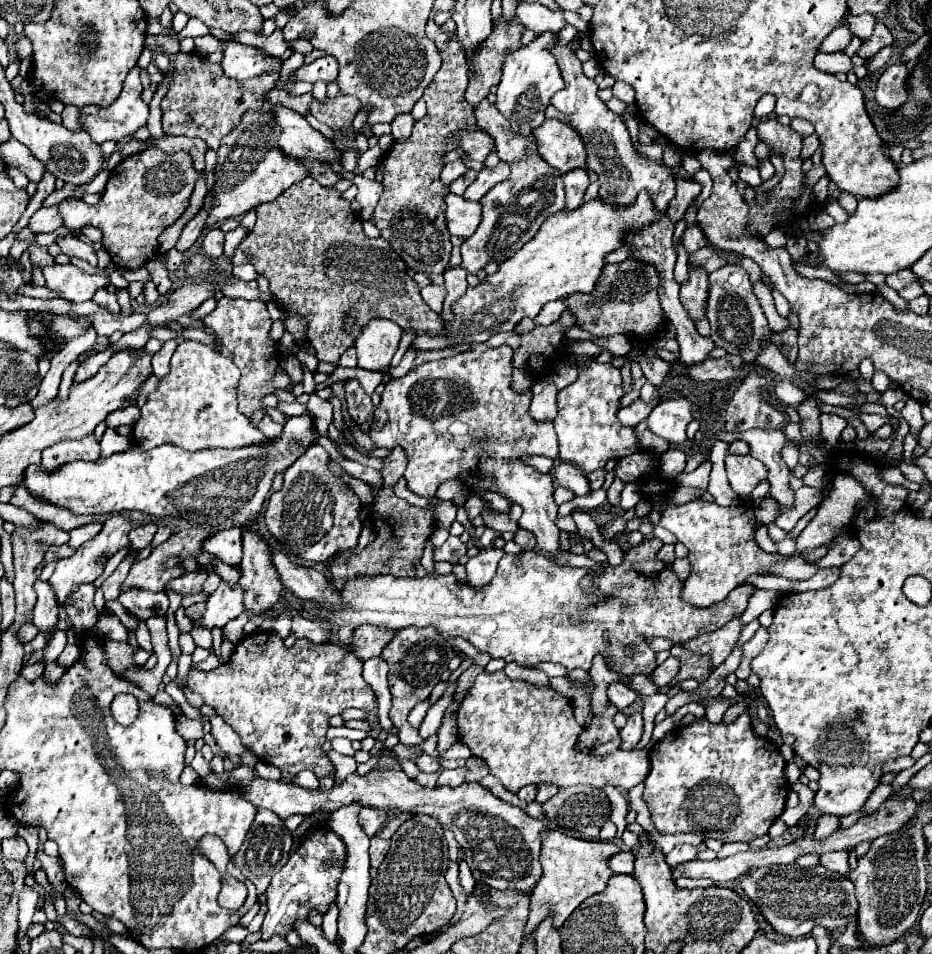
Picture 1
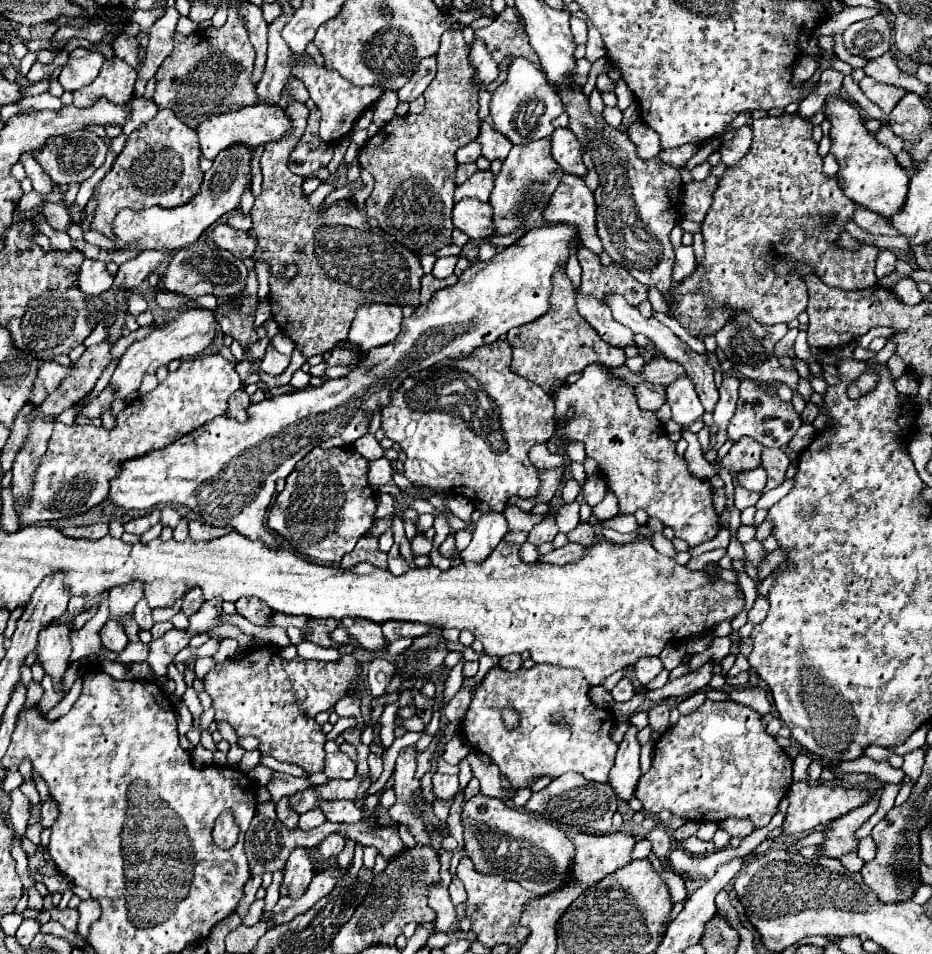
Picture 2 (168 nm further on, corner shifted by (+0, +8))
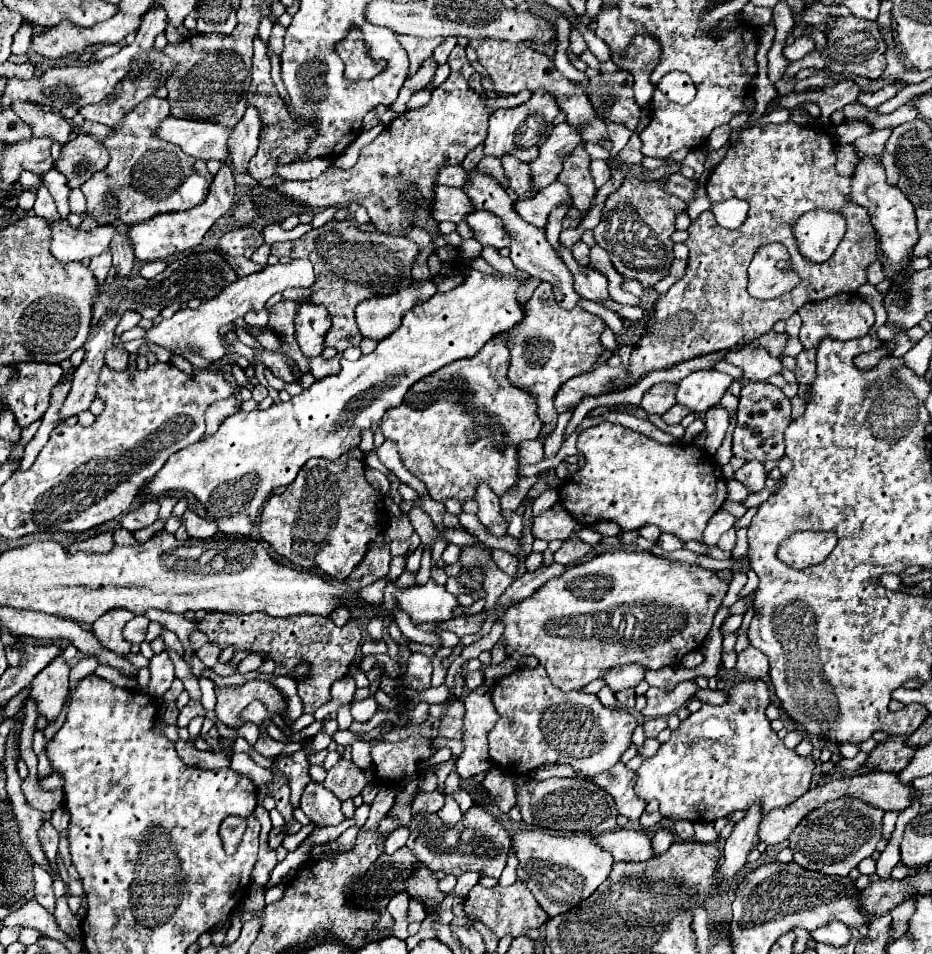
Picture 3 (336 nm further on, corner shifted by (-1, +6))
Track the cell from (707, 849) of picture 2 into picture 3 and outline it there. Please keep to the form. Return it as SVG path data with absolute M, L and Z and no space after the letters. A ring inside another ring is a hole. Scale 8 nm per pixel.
M695 824L695 842L703 842L703 844L709 844L709 842L715 842L717 840L717 832L713 830L713 824Z

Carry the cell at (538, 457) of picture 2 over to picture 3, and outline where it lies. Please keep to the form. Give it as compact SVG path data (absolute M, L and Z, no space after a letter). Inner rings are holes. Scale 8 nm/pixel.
M541 440L521 442L517 452L519 452L519 462L521 464L537 464L537 462L543 460L543 442Z

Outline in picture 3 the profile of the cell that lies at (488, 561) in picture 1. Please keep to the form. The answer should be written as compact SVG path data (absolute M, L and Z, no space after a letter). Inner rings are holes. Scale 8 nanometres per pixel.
M481 486L477 488L477 504L479 504L479 520L481 524L493 534L493 536L503 536L507 532L507 520L501 514L501 506L499 506L499 498L489 490L489 486Z

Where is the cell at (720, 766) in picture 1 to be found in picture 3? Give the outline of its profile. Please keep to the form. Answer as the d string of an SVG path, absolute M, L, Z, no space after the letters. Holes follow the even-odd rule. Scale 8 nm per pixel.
M745 680L745 682L735 684L735 686L729 690L729 702L727 702L727 704L723 704L723 706L703 704L701 710L693 712L687 720L683 720L683 722L679 724L677 730L673 730L669 742L661 744L659 752L657 752L653 758L647 758L647 760L641 764L641 768L637 770L639 780L637 780L637 784L635 784L635 794L637 794L641 800L645 800L645 802L649 802L649 800L659 800L659 804L661 804L659 814L661 814L661 816L677 816L677 818L683 818L683 820L689 820L689 822L701 822L701 824L715 822L715 820L725 818L725 816L729 816L731 812L737 812L737 810L747 812L753 804L759 804L759 806L761 806L761 814L765 816L765 814L769 814L769 812L775 810L775 808L785 808L785 806L789 806L791 802L795 802L799 796L803 796L803 794L809 790L809 782L811 782L811 776L813 776L815 762L813 762L811 756L801 758L801 756L797 756L793 750L785 748L785 744L781 742L781 738L771 730L771 724L769 724L769 720L767 720L767 716L765 716L765 708L769 706L769 702L771 702L771 698L769 698L769 688L767 688L767 684L765 684L763 680Z

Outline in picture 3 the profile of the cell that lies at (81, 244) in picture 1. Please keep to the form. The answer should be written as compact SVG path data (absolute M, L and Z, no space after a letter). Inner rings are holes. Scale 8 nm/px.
M39 186L33 212L35 212L37 216L43 216L45 220L51 220L51 222L61 220L59 214L57 214L57 210L55 210L55 206L53 206L53 198L51 198L51 194L45 190L45 186Z

